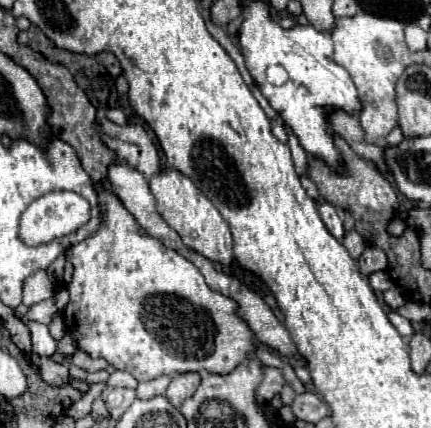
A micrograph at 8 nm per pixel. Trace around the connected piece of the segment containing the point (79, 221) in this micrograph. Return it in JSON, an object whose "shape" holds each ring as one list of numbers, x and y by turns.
{"shape":[[52,191,52,193,46,193,46,195,38,197,24,211,24,215,20,219,20,237,28,245,42,245,42,243,48,243,56,237,62,237,62,235,68,235,68,233,76,231,88,219,90,219,90,203,82,195,72,193,72,191]]}

